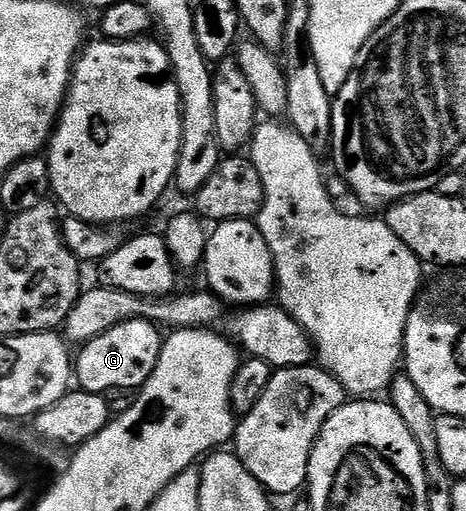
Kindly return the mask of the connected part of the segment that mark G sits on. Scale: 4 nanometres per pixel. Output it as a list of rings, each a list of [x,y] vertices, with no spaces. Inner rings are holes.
[[[130,319],[78,348],[73,359],[73,379],[82,390],[98,395],[119,391],[122,387],[138,389],[147,382],[161,357],[164,336],[156,324],[147,319]]]

